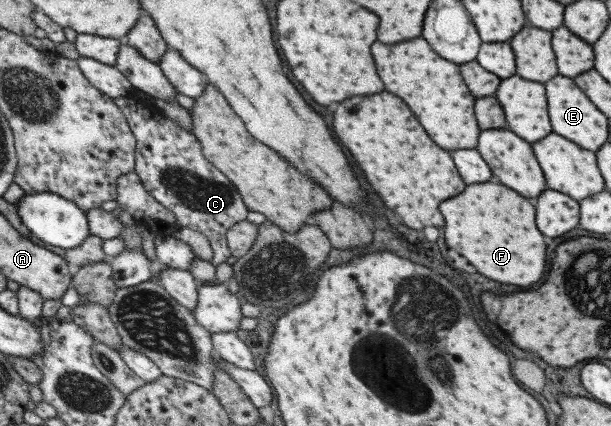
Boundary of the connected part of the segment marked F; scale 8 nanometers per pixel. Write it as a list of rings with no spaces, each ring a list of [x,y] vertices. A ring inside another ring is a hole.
[[[486,181],[468,185],[460,195],[442,201],[438,207],[444,217],[442,237],[446,241],[446,247],[458,251],[480,275],[498,283],[520,285],[520,287],[532,285],[538,279],[542,279],[546,265],[546,253],[542,241],[544,237],[536,231],[534,207],[524,197],[498,183]],[[494,217],[500,217],[504,221],[498,219],[494,221]]]

